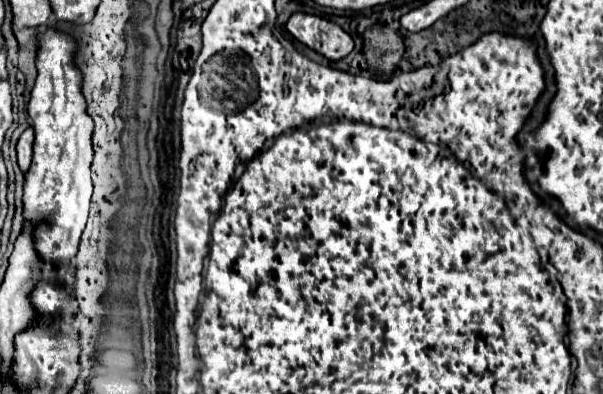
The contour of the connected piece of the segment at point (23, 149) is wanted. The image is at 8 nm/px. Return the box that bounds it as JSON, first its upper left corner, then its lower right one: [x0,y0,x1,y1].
[17,127,33,173]

